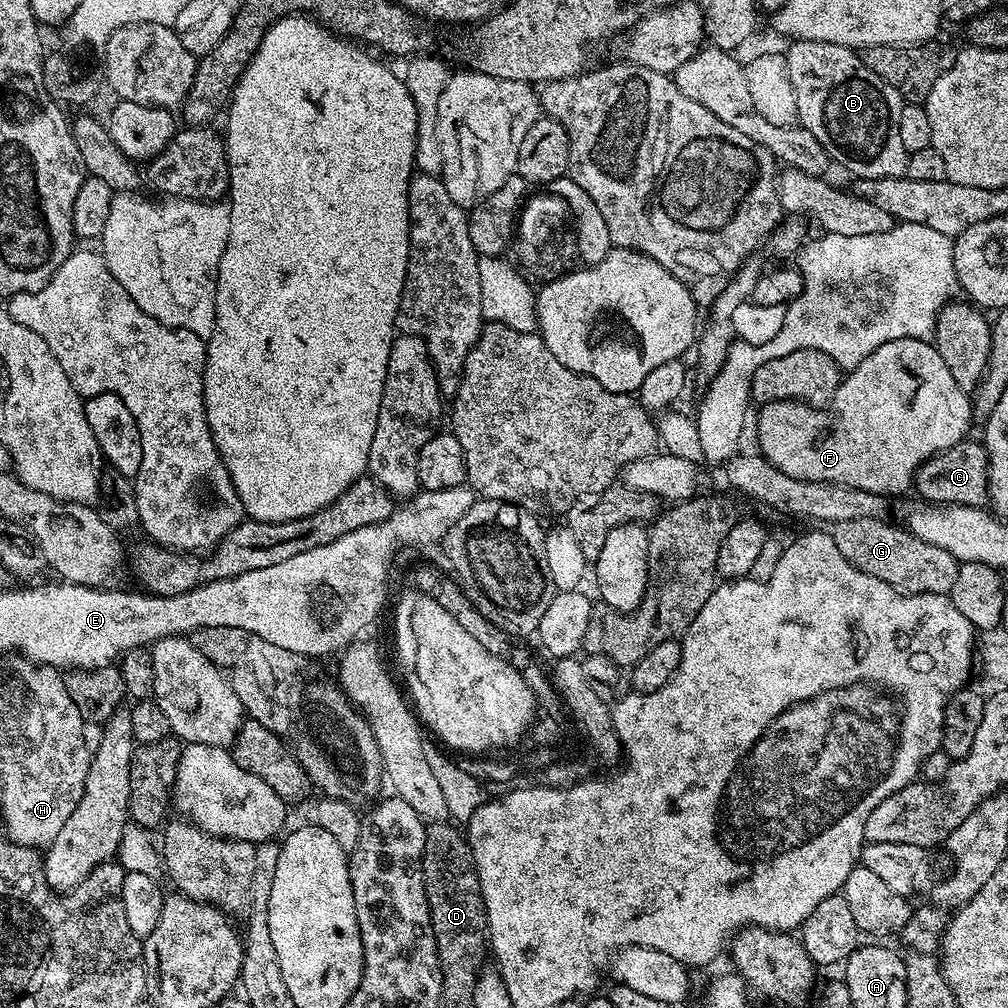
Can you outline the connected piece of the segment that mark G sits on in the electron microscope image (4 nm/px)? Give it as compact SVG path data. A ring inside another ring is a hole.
M850 518L850 522L831 525L830 535L834 538L834 546L842 550L842 558L846 558L846 562L874 578L882 578L882 582L894 586L899 592L907 592L910 596L949 595L958 579L960 561L954 558L954 554L942 550L942 546L922 542L907 527L900 525L899 528L888 522L884 518Z

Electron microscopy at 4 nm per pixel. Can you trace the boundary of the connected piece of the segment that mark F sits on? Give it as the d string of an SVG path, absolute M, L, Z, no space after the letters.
M898 338L894 342L886 342L874 350L859 364L858 367L851 369L841 379L838 390L834 398L823 408L811 408L808 404L802 404L799 400L775 400L763 405L759 409L760 417L756 420L756 440L760 443L758 448L759 455L774 465L784 474L790 474L790 478L798 478L806 482L830 482L831 484L841 484L850 486L858 490L873 492L885 498L893 498L899 492L904 492L913 487L916 479L916 471L926 463L931 456L936 456L940 452L945 452L950 446L959 444L961 440L969 435L968 427L973 427L972 401L969 393L963 392L954 382L954 377L950 375L950 370L946 367L946 362L942 362L942 354L929 341L915 340L914 338Z

